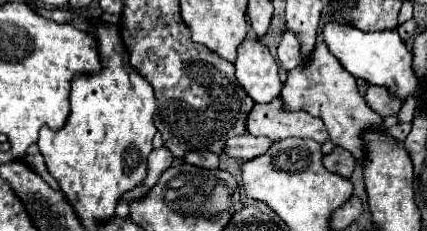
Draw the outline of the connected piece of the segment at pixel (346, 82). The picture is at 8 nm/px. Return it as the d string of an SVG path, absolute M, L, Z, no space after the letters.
M320 31L318 39L320 43L316 43L316 55L312 55L312 63L298 65L288 73L282 88L282 99L286 109L304 109L312 115L318 115L326 123L330 141L342 149L348 149L356 159L362 159L362 133L370 127L382 127L382 117L368 107L366 99L356 89L356 79L328 51Z

